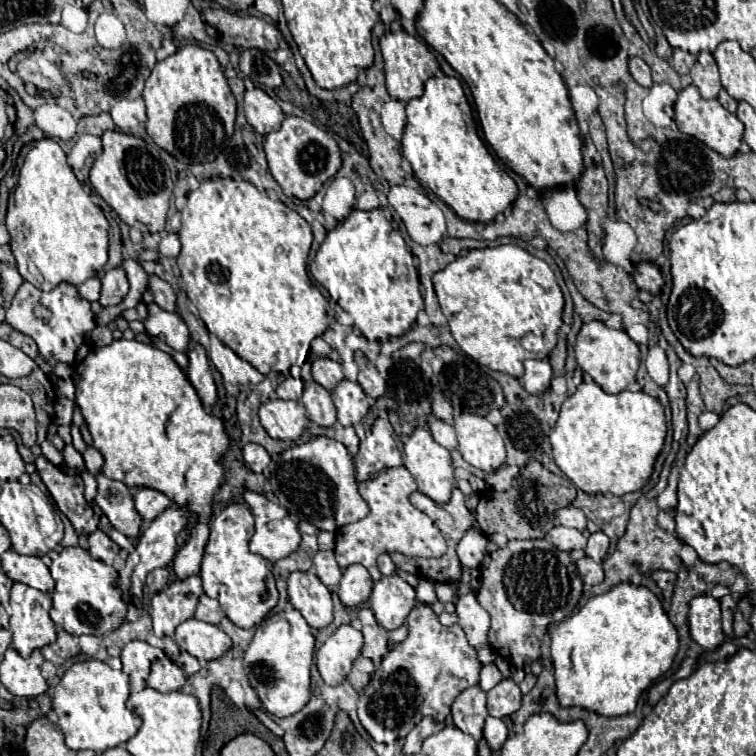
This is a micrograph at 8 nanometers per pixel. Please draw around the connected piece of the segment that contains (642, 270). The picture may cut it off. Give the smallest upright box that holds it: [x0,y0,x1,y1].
[634,263,664,295]

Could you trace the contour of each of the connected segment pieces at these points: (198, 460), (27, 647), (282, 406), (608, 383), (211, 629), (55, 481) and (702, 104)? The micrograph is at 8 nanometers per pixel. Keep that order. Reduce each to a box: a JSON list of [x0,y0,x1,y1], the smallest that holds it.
[[76,339,228,579],[8,583,56,657],[258,401,308,441],[576,321,640,393],[176,617,232,661],[36,455,98,535],[674,85,744,157]]

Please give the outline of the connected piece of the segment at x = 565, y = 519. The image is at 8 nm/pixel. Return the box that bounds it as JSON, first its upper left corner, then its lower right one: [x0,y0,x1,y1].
[556,507,586,531]

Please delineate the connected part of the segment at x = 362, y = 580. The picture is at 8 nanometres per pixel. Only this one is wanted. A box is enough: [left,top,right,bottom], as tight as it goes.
[338,565,372,609]

